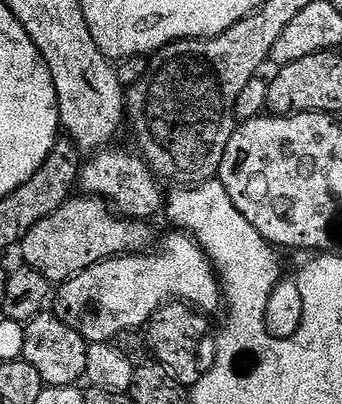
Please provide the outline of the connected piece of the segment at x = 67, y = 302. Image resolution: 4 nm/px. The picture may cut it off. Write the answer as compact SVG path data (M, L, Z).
M173 230L173 233L165 240L165 256L149 256L150 254L126 254L124 256L115 256L111 260L102 260L100 264L91 266L87 269L86 272L81 272L77 276L70 276L67 281L67 287L65 293L57 300L57 308L55 307L55 314L63 322L67 322L73 327L78 334L95 344L103 344L109 341L112 341L114 338L112 336L117 336L120 332L125 332L128 328L137 328L140 326L148 325L150 317L153 316L153 313L157 311L158 307L166 301L181 301L188 302L193 306L201 306L201 303L205 300L205 268L207 272L207 257L204 251L202 251L200 244L189 235L188 232L184 230Z

